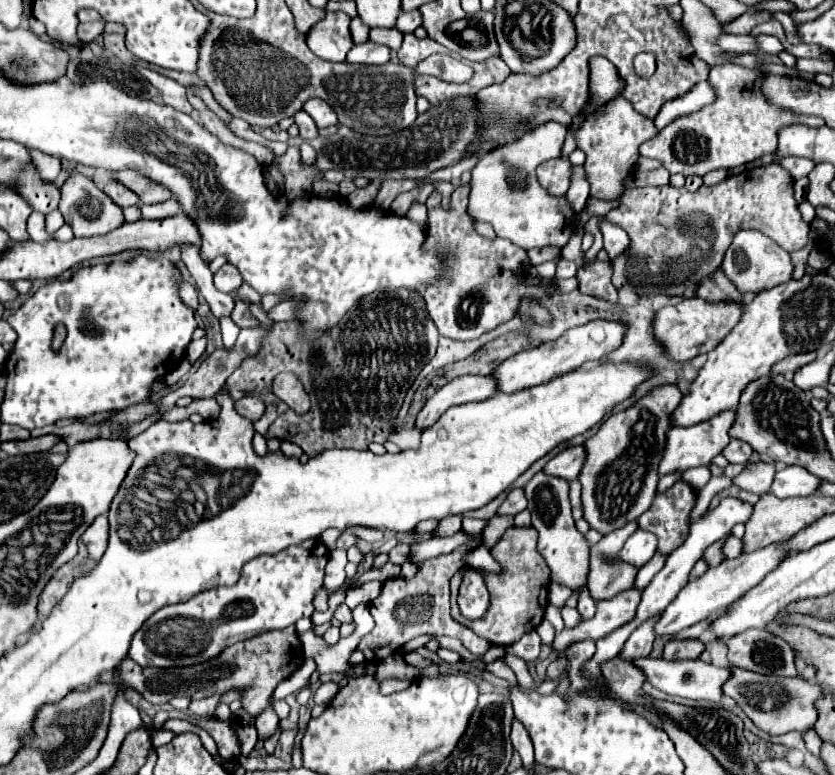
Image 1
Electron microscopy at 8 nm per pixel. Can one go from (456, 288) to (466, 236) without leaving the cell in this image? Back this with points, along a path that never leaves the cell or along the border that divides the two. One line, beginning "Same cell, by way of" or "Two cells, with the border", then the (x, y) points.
Same cell, by way of (462, 262)

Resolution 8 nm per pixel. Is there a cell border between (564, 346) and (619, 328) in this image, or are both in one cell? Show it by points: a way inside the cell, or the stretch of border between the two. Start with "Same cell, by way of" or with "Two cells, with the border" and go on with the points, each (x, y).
Same cell, by way of (598, 350)

